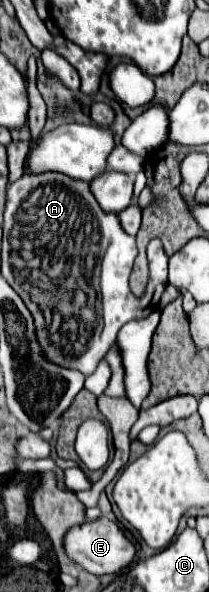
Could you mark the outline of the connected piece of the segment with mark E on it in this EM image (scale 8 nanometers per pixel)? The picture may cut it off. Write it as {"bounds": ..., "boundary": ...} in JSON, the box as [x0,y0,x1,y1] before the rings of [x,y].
{"bounds":[63,517,135,575],"boundary":[[[99,517],[95,521],[85,521],[81,525],[71,527],[71,531],[67,531],[63,539],[63,547],[65,547],[65,555],[73,563],[77,563],[79,567],[83,567],[93,575],[107,575],[107,573],[115,575],[121,569],[125,569],[135,557],[133,543],[123,535],[119,525],[109,521],[107,517]]]}

